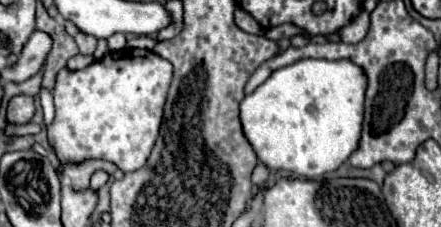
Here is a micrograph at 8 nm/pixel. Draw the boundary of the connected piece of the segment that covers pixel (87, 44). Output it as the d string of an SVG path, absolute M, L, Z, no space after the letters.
M65 22L65 28L67 28L69 36L77 42L81 54L93 54L93 52L95 52L95 46L97 46L97 38L95 38L95 36L83 34L73 22Z

